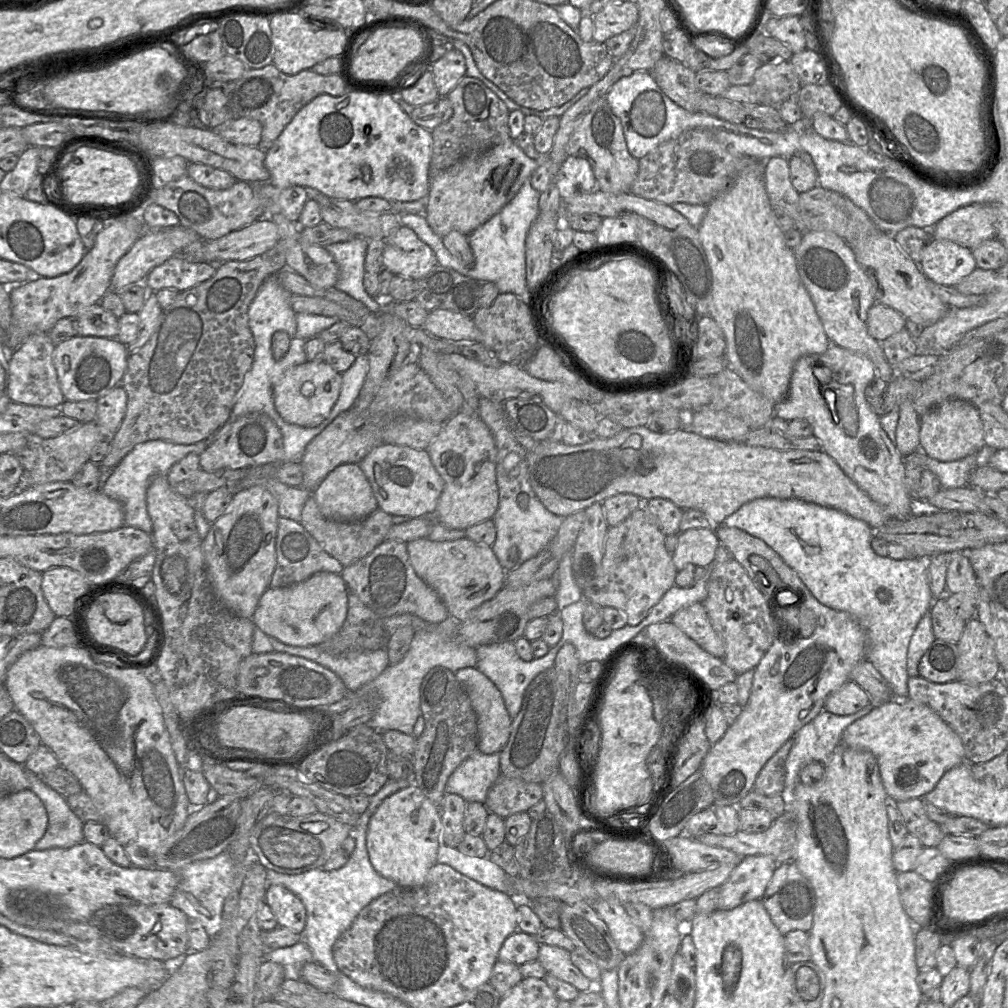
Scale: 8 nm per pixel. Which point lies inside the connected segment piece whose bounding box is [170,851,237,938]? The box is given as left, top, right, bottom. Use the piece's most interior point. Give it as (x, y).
(203, 887)

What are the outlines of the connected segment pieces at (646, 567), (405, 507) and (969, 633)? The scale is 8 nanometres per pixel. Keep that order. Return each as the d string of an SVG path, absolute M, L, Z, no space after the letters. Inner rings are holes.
M645 508L636 509L620 524L609 527L605 539L600 575L594 580L592 586L582 591L582 598L586 602L601 607L616 608L624 612L627 616L627 625L640 624L663 595L675 584L678 570L673 563L672 555L665 548L665 538L666 536L648 520Z
M382 443L359 463L371 484L378 507L409 519L433 516L444 489L444 480L426 450Z
M976 616L967 622L957 646L959 651L957 681L979 685L999 678L1001 670L994 643Z

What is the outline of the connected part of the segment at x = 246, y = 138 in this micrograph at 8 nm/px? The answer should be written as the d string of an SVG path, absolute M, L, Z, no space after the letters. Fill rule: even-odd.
M247 117L234 118L215 128L208 128L216 131L221 137L230 142L249 146L260 146L262 126L259 121Z

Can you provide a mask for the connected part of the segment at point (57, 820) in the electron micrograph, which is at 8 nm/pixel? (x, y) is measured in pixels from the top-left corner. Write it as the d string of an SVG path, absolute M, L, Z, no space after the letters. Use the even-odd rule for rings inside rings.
M25 768L29 788L41 799L47 814L48 827L34 847L36 851L71 848L85 841L83 822L71 810L61 794L45 784L41 777Z

